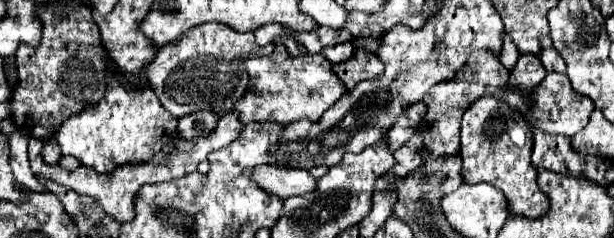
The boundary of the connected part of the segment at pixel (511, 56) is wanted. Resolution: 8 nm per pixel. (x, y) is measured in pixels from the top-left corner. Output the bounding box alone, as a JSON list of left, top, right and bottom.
[500,37,518,69]

